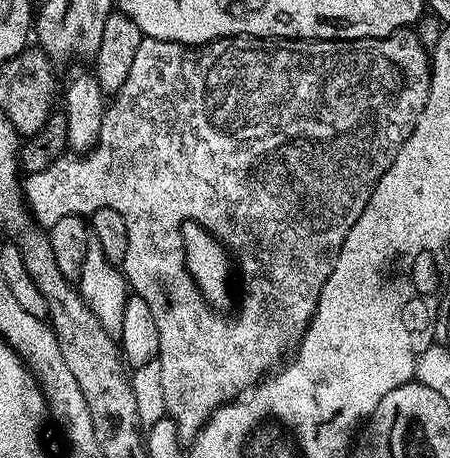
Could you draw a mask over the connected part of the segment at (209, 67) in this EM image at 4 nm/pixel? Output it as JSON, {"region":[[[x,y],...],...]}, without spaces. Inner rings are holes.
{"region":[[[400,29],[387,37],[369,37],[355,41],[222,37],[219,41],[209,41],[206,45],[197,47],[143,37],[140,47],[136,47],[136,59],[132,59],[128,79],[124,79],[124,83],[106,106],[106,114],[100,123],[98,142],[85,155],[63,155],[51,162],[46,169],[31,173],[25,178],[26,203],[39,226],[52,226],[65,217],[89,215],[100,207],[112,207],[112,211],[120,211],[120,215],[124,215],[124,223],[128,227],[128,255],[124,262],[126,280],[133,296],[144,299],[156,319],[156,331],[160,331],[160,351],[156,360],[160,363],[164,403],[169,420],[174,420],[180,436],[187,439],[197,437],[218,406],[235,400],[240,393],[245,393],[267,372],[265,369],[269,365],[277,366],[287,354],[297,350],[299,341],[314,318],[320,291],[328,275],[332,275],[332,267],[340,255],[340,247],[344,239],[348,239],[348,231],[352,231],[352,223],[356,223],[364,207],[368,207],[368,199],[376,183],[382,178],[384,171],[392,167],[392,159],[396,159],[408,135],[412,135],[412,127],[416,127],[416,119],[420,119],[420,111],[424,111],[424,103],[428,103],[430,58],[428,49],[421,45],[416,33],[410,29]],[[186,221],[196,221],[206,226],[227,250],[236,254],[236,269],[237,272],[238,269],[242,272],[242,289],[246,294],[242,297],[242,306],[235,317],[225,317],[222,314],[225,312],[209,305],[198,290],[198,284],[189,271],[182,242],[182,225]]]}

